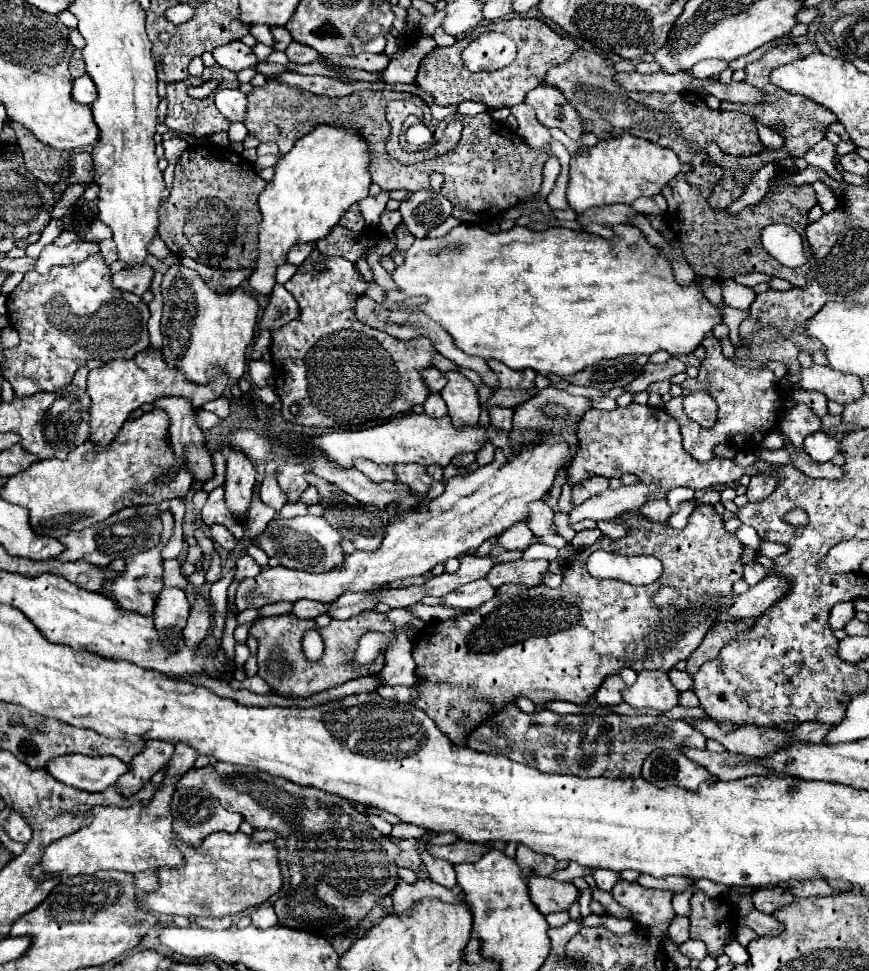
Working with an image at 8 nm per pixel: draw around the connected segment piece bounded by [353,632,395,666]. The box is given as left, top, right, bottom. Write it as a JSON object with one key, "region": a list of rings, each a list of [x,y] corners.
{"region":[[[377,632],[375,634],[365,634],[361,640],[359,640],[359,648],[355,652],[355,658],[353,658],[353,664],[357,666],[365,666],[365,664],[371,664],[393,640],[395,634],[389,634],[389,636],[379,636]]]}

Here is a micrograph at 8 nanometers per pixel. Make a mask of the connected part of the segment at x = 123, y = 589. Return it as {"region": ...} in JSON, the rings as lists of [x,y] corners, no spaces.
{"region":[[[163,512],[159,516],[159,520],[163,522],[163,536],[161,536],[159,548],[155,548],[155,550],[151,548],[151,550],[141,552],[137,556],[129,556],[125,572],[117,580],[113,580],[113,584],[109,584],[109,590],[111,590],[109,598],[119,608],[125,608],[125,610],[131,610],[131,612],[139,612],[139,614],[153,614],[153,606],[155,606],[153,596],[157,596],[163,590],[163,580],[161,580],[161,574],[163,574],[161,550],[169,542],[169,536],[171,536],[171,530],[173,530],[173,516],[171,516],[171,512]]]}

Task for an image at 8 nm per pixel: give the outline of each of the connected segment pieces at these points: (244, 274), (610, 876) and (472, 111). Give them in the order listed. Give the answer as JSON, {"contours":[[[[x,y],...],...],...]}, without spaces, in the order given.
{"contours":[[[[189,257],[181,258],[181,264],[197,271],[212,288],[220,288],[222,290],[239,286],[253,274],[251,269],[222,270],[213,268],[211,266],[199,264]]],[[[595,870],[595,872],[593,872],[593,880],[595,880],[595,884],[597,884],[601,890],[609,892],[611,886],[619,880],[619,874],[615,874],[613,870]]],[[[465,101],[458,105],[458,112],[462,115],[474,116],[481,112],[490,112],[491,108],[480,102]]]]}

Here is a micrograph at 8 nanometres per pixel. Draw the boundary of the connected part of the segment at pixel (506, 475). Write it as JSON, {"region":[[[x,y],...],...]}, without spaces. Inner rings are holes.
{"region":[[[545,388],[529,402],[515,408],[513,414],[513,430],[511,436],[519,438],[523,430],[537,428],[541,434],[549,436],[547,442],[537,446],[525,446],[521,452],[507,462],[501,450],[495,452],[495,458],[487,466],[479,466],[475,472],[467,476],[455,476],[447,480],[445,492],[433,500],[421,500],[415,508],[407,510],[399,520],[395,520],[383,540],[383,546],[377,552],[353,552],[345,560],[345,568],[335,568],[333,572],[325,574],[309,574],[289,568],[267,568],[255,578],[245,578],[235,594],[237,610],[245,608],[263,608],[265,604],[273,602],[297,602],[301,598],[317,600],[317,602],[335,602],[345,590],[351,592],[369,592],[375,586],[381,586],[391,580],[403,580],[409,576],[423,576],[437,564],[445,564],[449,558],[457,558],[471,548],[479,548],[485,540],[499,536],[505,528],[525,520],[527,504],[541,500],[547,490],[551,488],[557,468],[563,464],[567,456],[571,456],[569,446],[561,438],[561,430],[565,424],[581,414],[587,412],[589,398],[571,396],[559,388]],[[543,404],[563,404],[569,408],[569,416],[565,420],[557,420],[545,416],[541,412]]]}

